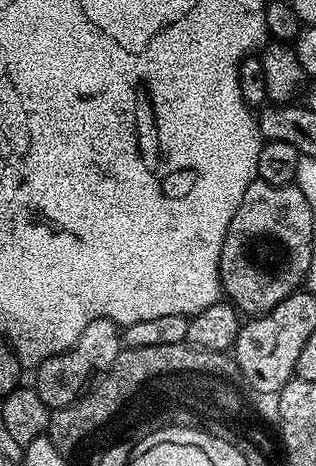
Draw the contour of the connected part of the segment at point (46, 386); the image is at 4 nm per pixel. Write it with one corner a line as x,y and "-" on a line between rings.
106,318
91,320
91,324
87,324
87,328
83,328
79,340
70,350
51,356
36,367
35,389
39,400
43,400
43,404
47,404
50,408
69,406
76,402
86,387
90,385
94,375
109,370
111,364
115,364
119,352
123,349
121,331
122,327

